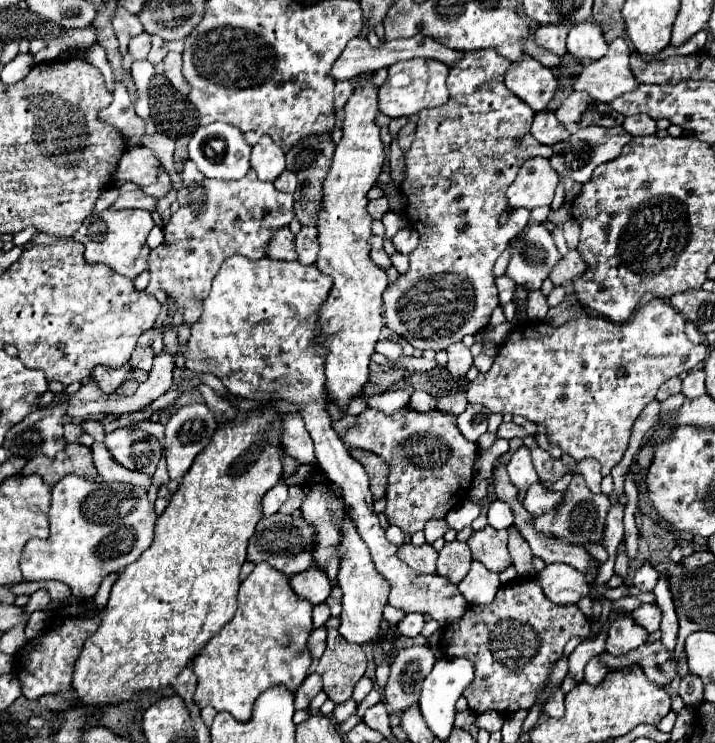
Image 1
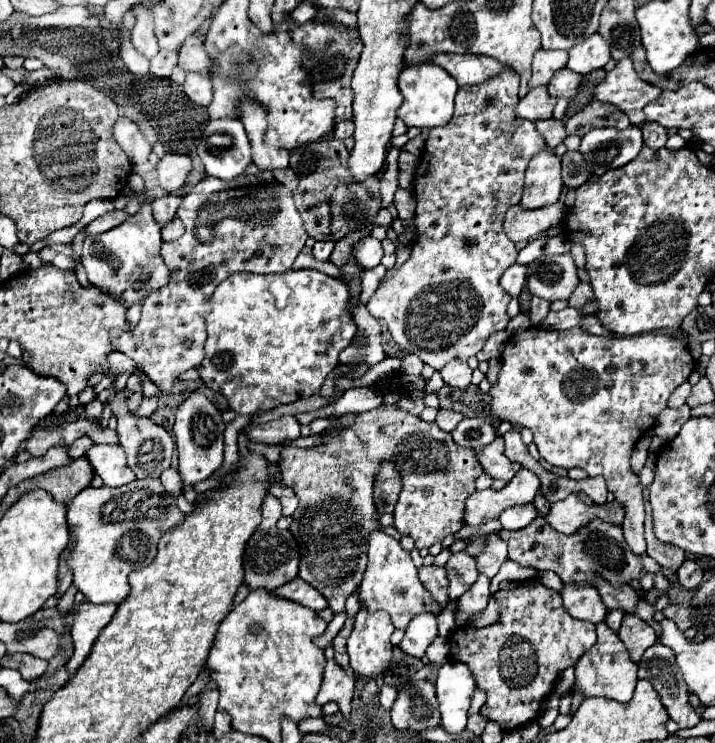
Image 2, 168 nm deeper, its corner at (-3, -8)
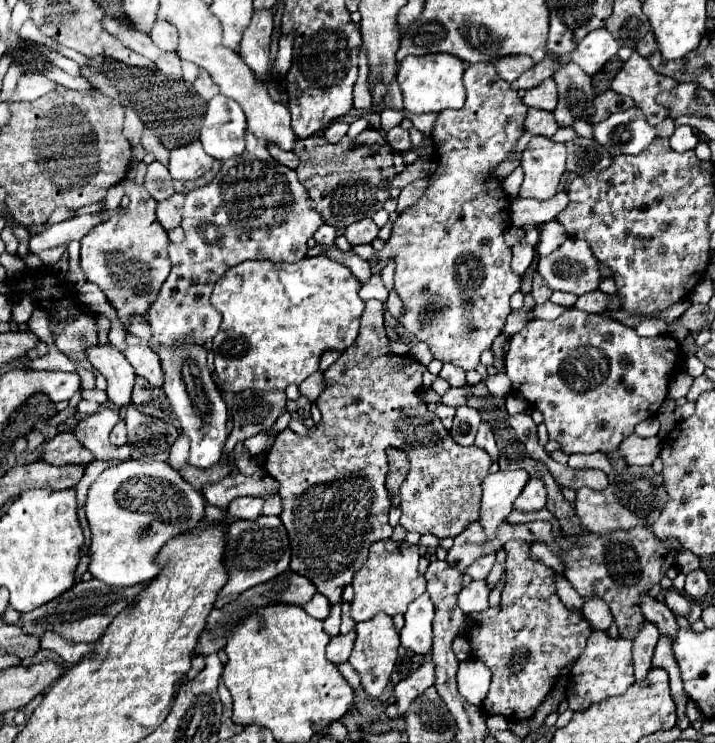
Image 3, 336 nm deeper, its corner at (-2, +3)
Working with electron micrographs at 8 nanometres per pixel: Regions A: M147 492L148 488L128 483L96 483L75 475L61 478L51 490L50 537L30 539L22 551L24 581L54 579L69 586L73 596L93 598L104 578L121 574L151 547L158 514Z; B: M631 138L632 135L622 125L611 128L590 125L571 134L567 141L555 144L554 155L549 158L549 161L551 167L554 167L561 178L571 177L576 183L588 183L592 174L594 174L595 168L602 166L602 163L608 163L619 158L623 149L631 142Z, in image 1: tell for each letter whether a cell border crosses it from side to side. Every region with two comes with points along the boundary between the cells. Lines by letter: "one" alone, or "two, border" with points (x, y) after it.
A: one
B: one

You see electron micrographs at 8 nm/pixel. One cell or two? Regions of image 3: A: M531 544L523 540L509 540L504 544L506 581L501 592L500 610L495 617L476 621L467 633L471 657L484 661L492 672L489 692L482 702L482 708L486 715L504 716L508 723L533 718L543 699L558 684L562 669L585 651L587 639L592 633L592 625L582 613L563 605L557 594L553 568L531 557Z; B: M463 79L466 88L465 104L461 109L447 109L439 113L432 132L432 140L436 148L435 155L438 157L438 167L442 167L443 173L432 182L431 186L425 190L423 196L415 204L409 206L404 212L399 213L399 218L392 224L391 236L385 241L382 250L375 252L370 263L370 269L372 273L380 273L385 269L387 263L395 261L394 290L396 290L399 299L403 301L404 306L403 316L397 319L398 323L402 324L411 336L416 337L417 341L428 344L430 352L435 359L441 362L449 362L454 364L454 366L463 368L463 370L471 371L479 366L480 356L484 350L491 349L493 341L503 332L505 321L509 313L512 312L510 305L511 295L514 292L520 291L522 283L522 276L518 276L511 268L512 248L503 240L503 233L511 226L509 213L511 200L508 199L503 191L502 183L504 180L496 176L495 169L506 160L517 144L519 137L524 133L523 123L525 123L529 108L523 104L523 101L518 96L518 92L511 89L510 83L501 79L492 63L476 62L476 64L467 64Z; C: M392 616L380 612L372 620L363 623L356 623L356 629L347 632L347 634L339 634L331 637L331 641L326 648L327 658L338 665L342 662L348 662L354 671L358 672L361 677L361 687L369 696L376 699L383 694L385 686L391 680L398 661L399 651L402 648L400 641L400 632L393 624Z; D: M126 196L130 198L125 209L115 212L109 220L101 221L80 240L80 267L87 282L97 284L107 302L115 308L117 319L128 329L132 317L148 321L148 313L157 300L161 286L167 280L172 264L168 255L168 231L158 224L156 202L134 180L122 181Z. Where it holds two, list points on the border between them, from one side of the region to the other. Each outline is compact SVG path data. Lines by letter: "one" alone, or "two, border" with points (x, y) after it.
A: one
B: one
C: two, border (356, 629), (356, 636), (347, 658), (348, 661)
D: one

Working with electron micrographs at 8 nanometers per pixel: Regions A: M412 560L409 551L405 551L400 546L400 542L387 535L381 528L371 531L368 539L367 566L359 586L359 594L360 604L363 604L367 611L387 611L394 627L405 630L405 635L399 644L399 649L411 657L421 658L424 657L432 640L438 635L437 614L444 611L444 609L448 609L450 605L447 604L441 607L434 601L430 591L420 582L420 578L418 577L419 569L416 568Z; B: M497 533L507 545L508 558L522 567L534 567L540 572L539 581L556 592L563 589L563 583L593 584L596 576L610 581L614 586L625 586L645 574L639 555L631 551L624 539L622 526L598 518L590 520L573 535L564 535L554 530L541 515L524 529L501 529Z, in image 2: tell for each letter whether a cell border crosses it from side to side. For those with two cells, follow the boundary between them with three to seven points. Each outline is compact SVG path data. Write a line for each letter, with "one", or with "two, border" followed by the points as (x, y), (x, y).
A: two, border (436, 614), (434, 612), (420, 611), (407, 624), (405, 630)
B: two, border (540, 574), (544, 570), (552, 570), (563, 582)

